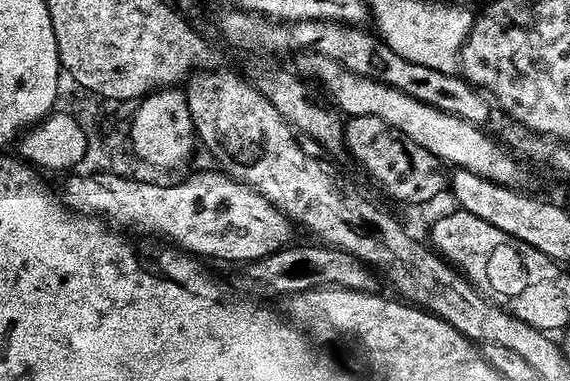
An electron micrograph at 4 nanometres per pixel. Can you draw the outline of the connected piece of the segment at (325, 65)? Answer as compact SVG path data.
M312 55L310 60L316 78L323 80L324 86L331 91L331 96L335 99L334 107L340 113L348 117L381 118L381 122L389 122L393 130L401 130L405 138L413 138L417 146L425 146L425 150L443 161L444 165L454 166L456 169L464 168L498 184L522 185L524 165L482 127L456 116L454 112L437 110L432 104L426 104L424 100L418 100L416 96L411 96L400 88L392 88L390 84L382 84L380 80L370 80L367 76L353 74L335 60L317 55Z

